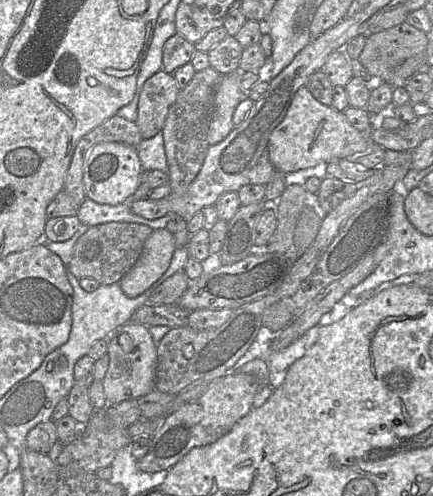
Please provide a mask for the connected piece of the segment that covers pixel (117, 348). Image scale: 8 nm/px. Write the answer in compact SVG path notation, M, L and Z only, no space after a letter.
M129 321L108 338L109 366L102 380L108 404L138 399L155 389L157 349L149 327Z

